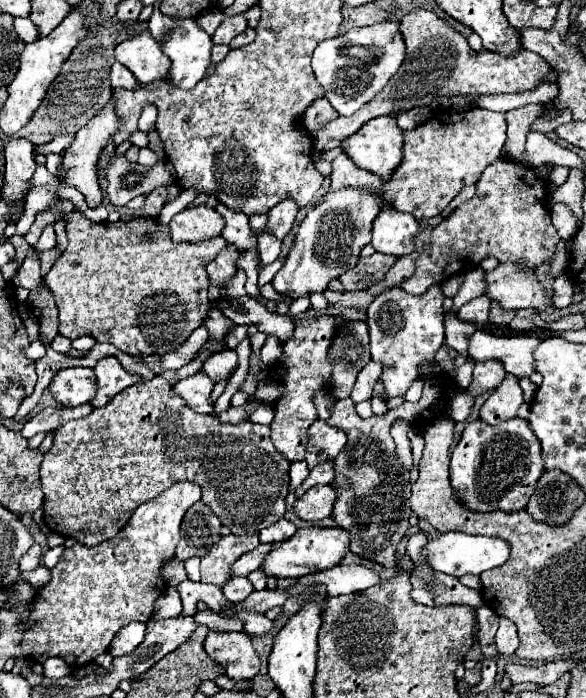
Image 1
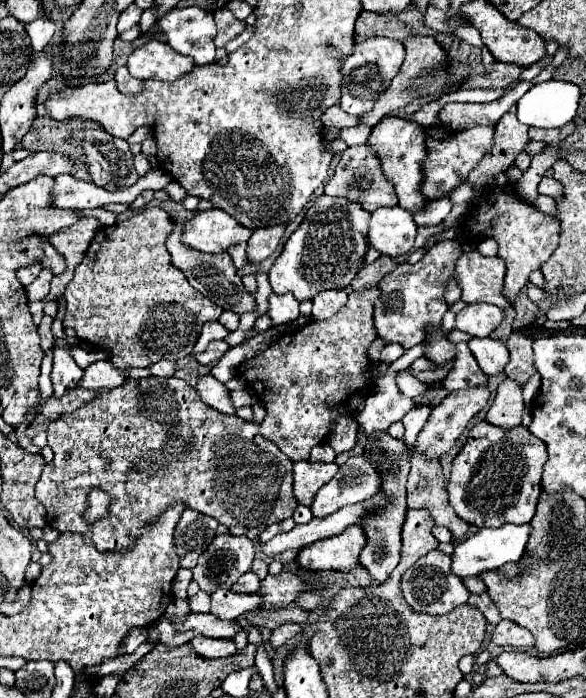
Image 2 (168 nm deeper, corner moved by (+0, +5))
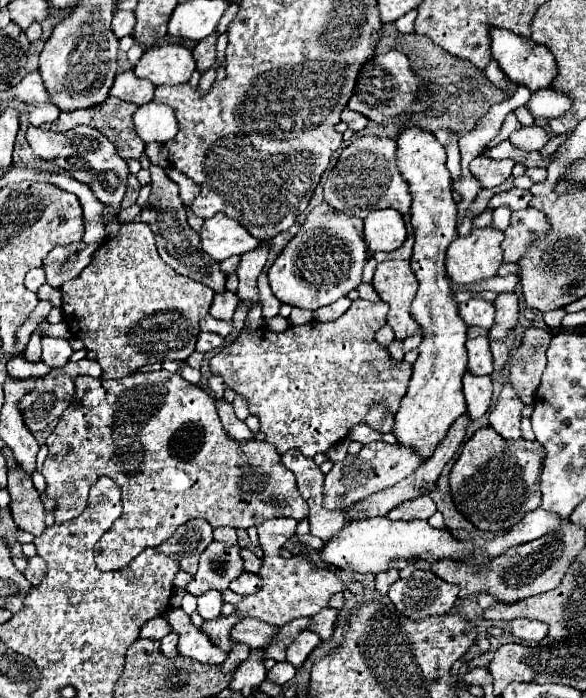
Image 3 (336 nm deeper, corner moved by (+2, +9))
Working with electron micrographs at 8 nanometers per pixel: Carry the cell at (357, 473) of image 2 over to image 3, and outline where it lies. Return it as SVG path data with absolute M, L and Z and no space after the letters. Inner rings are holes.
M383 441L363 445L363 449L357 455L347 455L343 461L335 463L333 469L325 475L325 509L347 509L355 505L359 499L365 499L377 491L383 491L403 481L413 471L417 471L419 465L423 465L421 457L409 447L389 445Z

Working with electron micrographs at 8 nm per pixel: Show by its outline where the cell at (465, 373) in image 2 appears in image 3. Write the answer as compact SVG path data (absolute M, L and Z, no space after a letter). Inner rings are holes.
M465 373L463 377L463 393L467 401L467 411L471 419L479 419L489 411L491 397L493 397L493 383L491 377L477 377Z

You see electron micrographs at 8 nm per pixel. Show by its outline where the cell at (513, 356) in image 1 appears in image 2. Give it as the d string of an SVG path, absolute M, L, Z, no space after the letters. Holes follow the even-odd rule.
M473 337L469 341L469 349L475 355L479 367L491 377L503 373L509 351L507 351L507 341L501 339L491 339L491 337Z

